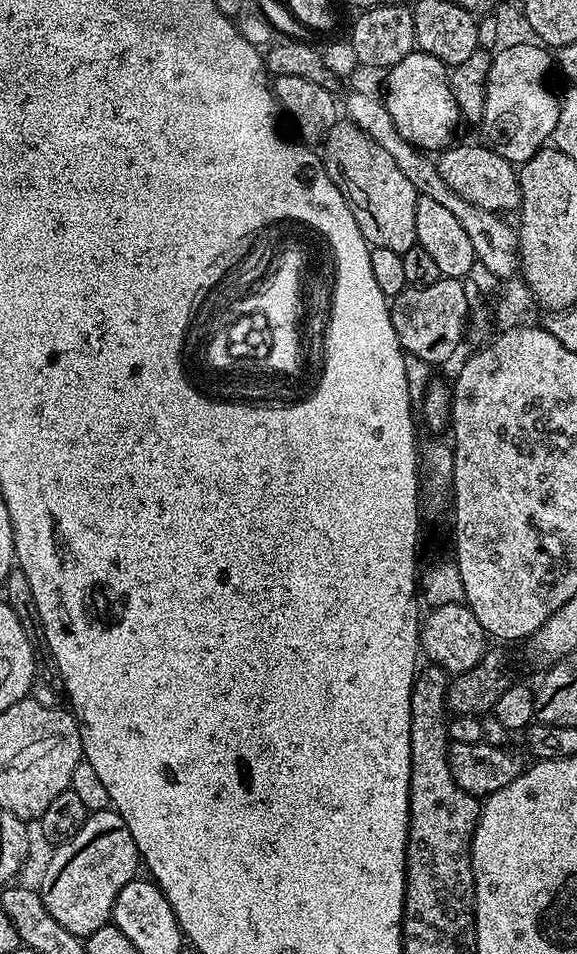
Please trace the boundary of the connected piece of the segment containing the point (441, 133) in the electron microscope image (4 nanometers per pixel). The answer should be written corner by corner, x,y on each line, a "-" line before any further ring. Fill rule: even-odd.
419,50
406,54
402,62
387,69
388,89
382,92
386,110
390,110
390,118
394,118
394,126
398,126
398,134
406,138
415,148
429,154
439,153
453,143
452,135
456,127
461,127
462,117
458,102
454,102
454,94
448,85
449,65
438,58

